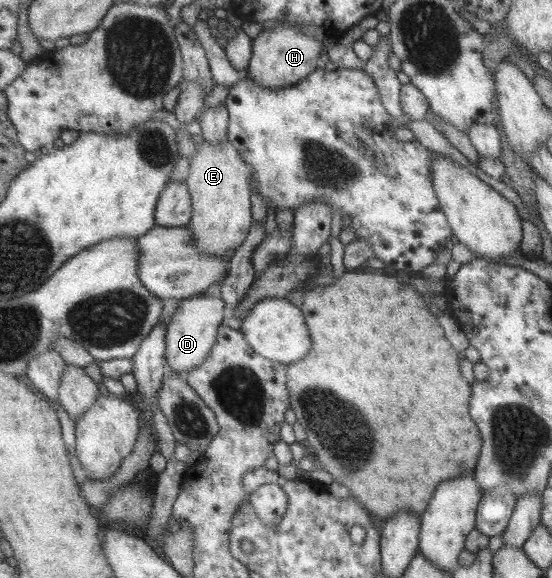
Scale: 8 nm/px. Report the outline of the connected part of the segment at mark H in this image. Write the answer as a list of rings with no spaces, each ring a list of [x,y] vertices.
[[[289,23],[273,29],[262,29],[253,39],[252,45],[252,57],[244,72],[246,77],[250,77],[251,81],[264,88],[294,85],[321,65],[322,40],[304,34],[299,24]]]

